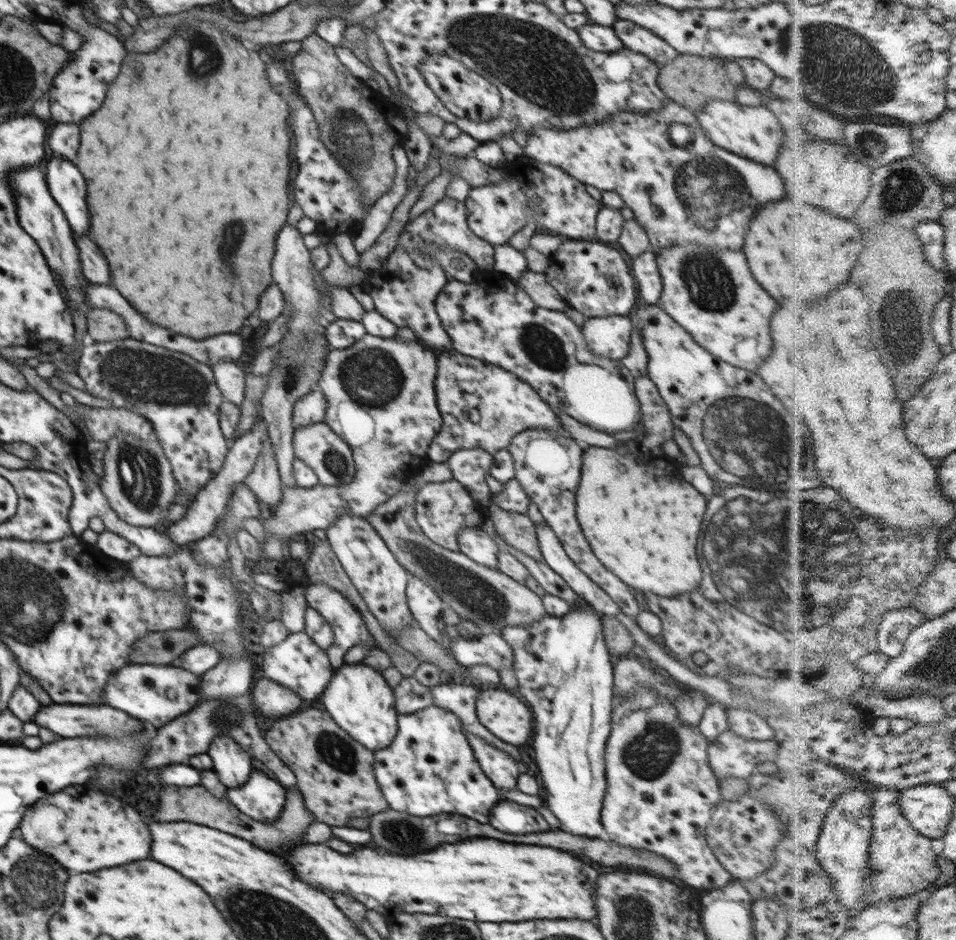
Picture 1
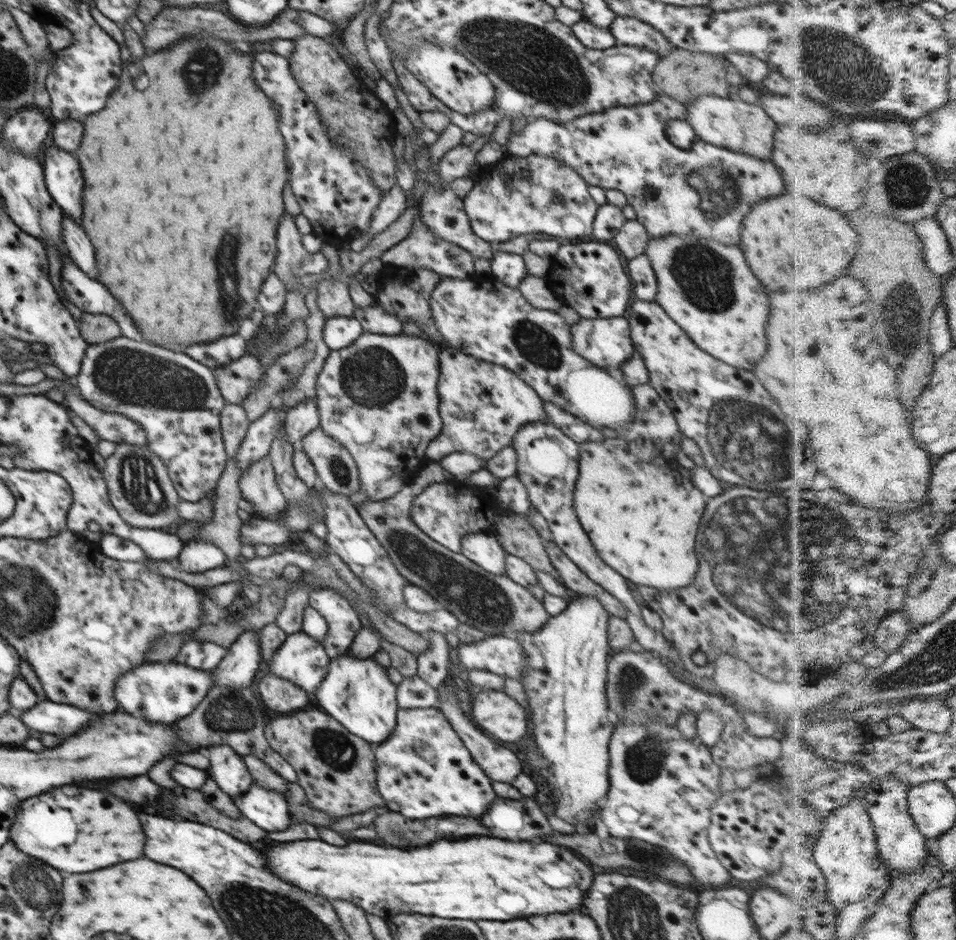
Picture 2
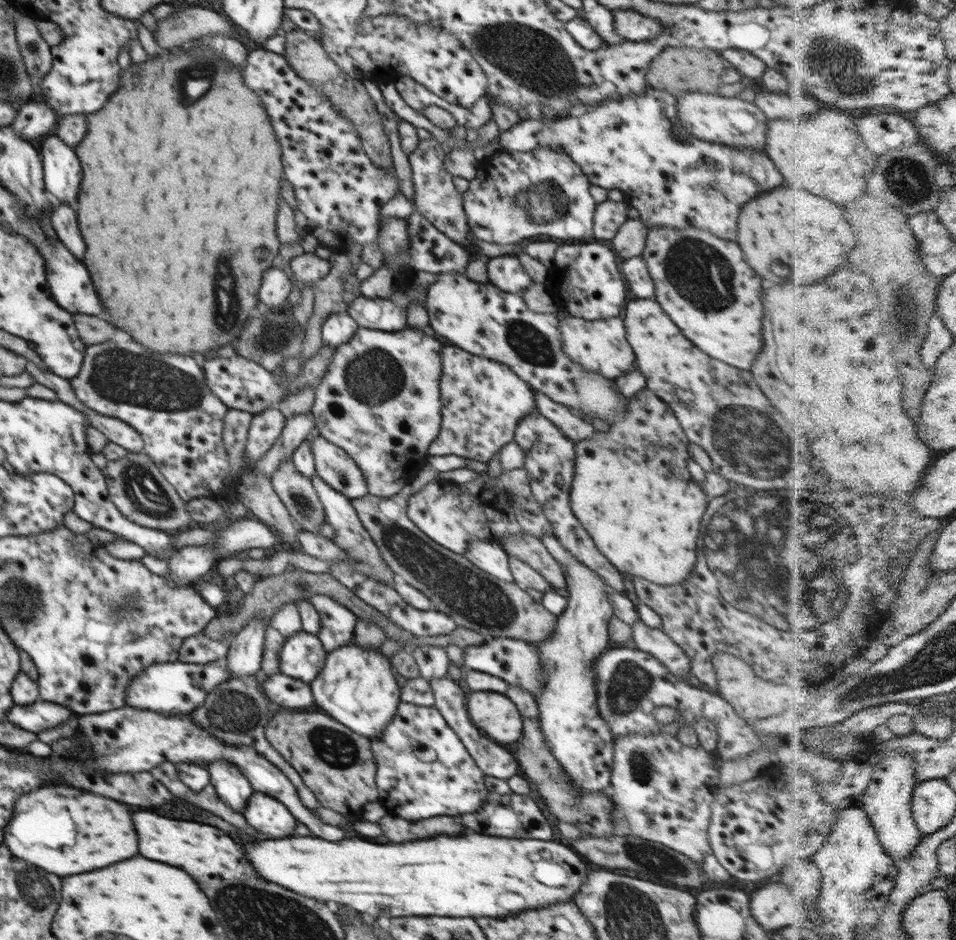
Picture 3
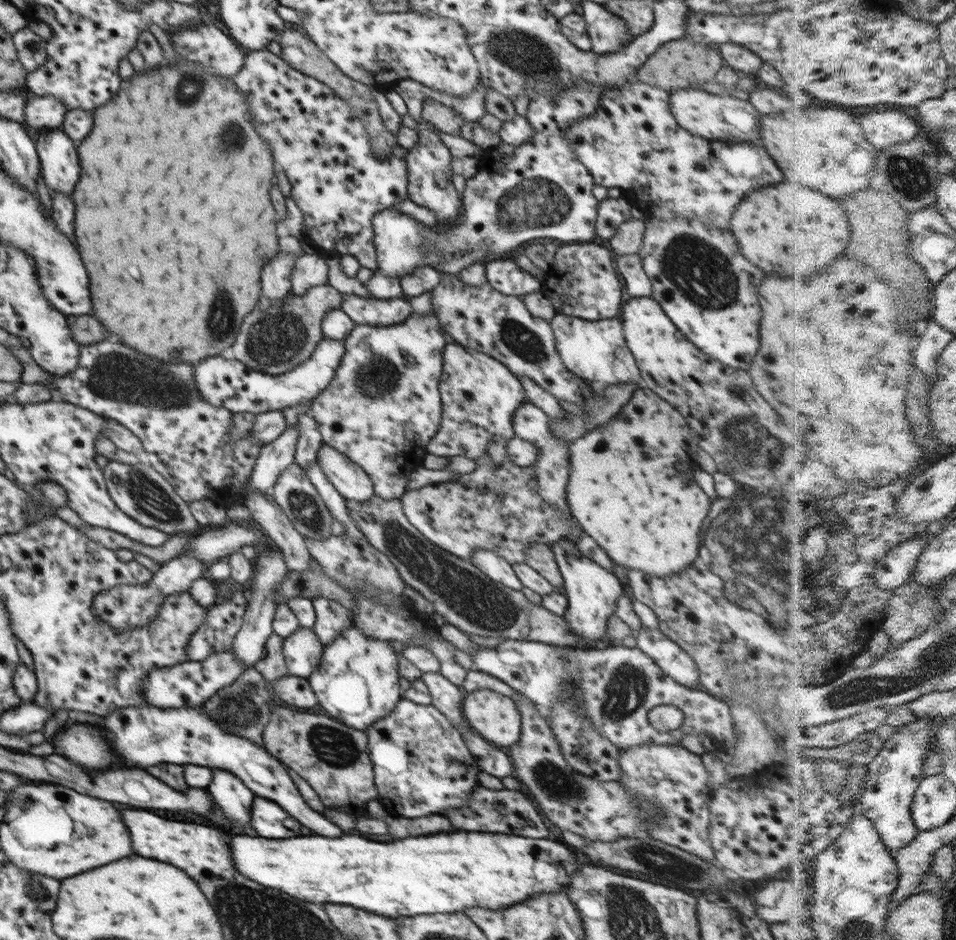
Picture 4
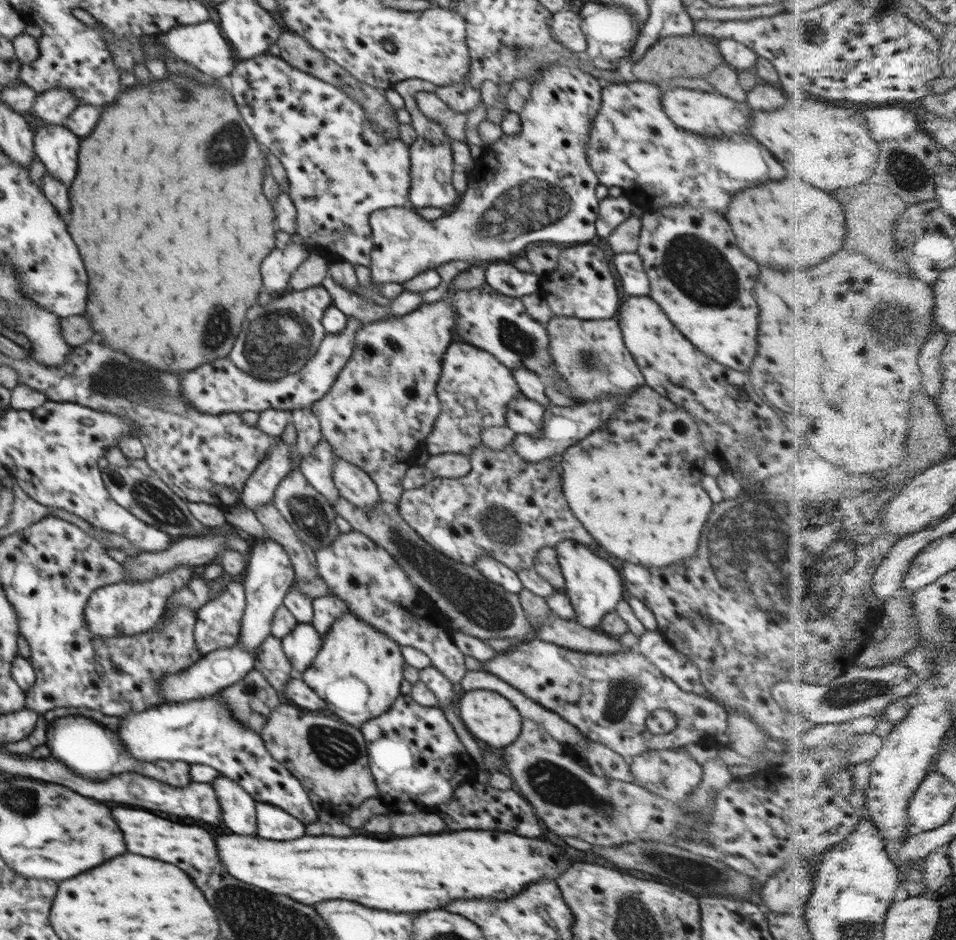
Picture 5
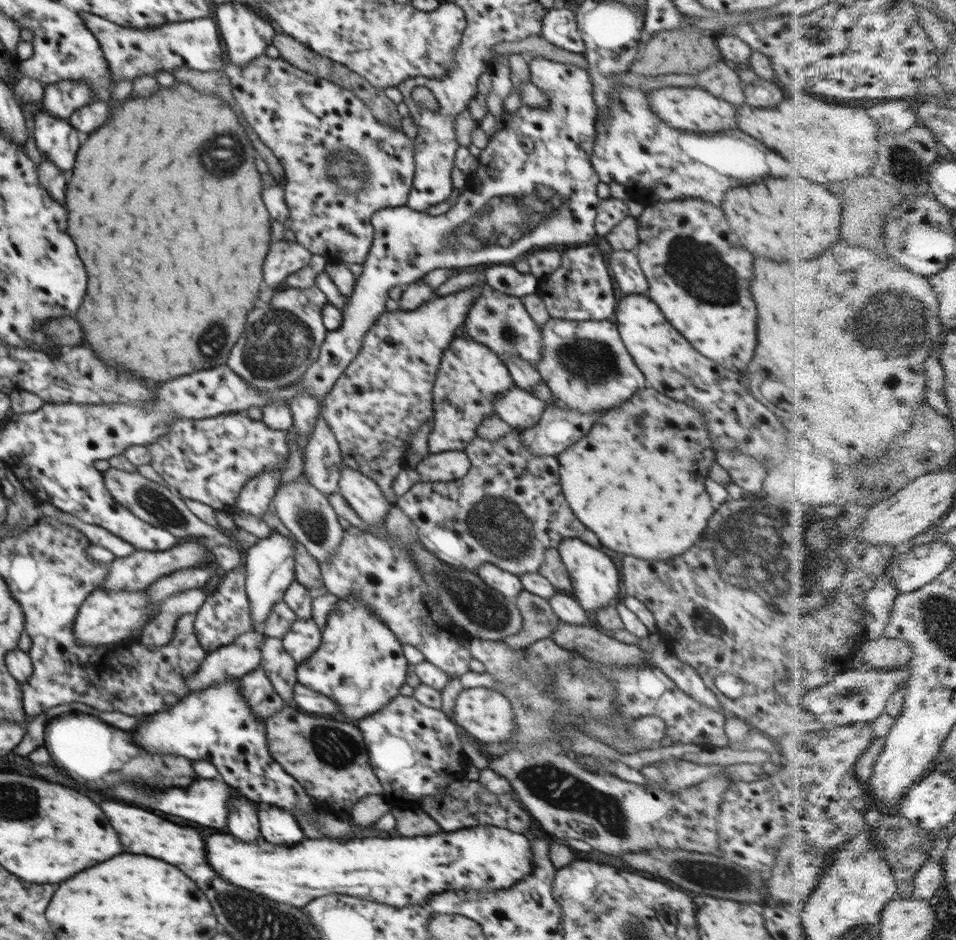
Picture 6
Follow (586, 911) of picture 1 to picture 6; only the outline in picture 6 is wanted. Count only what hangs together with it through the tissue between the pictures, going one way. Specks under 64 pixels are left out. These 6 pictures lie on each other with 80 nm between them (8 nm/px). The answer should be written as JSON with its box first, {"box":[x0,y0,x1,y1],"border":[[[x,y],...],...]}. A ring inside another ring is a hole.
{"box":[206,826,534,906],"border":[[[476,826],[468,830],[456,830],[456,832],[440,832],[434,836],[414,836],[414,838],[354,838],[348,842],[338,842],[330,838],[322,840],[308,840],[294,846],[276,846],[266,840],[258,842],[240,842],[232,834],[214,834],[206,838],[206,852],[210,858],[210,866],[226,878],[230,884],[248,888],[252,892],[264,894],[272,900],[292,904],[292,906],[304,906],[318,898],[328,894],[347,894],[365,898],[372,902],[387,904],[388,906],[414,906],[425,905],[426,900],[434,896],[436,892],[448,892],[448,890],[504,890],[520,882],[524,876],[528,876],[534,870],[534,854],[532,854],[532,842],[526,838],[528,835],[510,830],[502,830],[499,826]]]}

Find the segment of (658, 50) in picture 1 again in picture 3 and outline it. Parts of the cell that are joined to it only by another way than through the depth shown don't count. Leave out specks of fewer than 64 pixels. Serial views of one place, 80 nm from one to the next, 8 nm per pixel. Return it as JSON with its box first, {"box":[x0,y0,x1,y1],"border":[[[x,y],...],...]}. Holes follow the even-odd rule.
{"box":[611,9,660,41],"border":[[[614,9],[611,12],[615,19],[616,35],[624,41],[650,41],[660,35],[660,24],[642,13],[629,9]]]}

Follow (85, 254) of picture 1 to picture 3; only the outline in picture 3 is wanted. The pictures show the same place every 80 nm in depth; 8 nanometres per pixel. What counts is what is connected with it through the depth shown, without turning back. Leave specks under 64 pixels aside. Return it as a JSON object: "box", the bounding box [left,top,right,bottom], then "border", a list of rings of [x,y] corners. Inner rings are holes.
{"box":[51,201,86,261],"border":[[[54,201],[51,212],[51,223],[63,245],[80,261],[86,254],[86,244],[80,234],[76,212],[62,202]]]}

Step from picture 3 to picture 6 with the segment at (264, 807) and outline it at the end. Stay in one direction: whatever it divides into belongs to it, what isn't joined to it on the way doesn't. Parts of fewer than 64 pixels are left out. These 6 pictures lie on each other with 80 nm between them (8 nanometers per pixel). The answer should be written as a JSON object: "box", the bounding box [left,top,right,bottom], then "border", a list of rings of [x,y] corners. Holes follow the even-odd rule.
{"box":[257,807,304,844],"border":[[[266,807],[257,812],[262,838],[272,844],[296,844],[304,838],[295,816],[280,807]]]}

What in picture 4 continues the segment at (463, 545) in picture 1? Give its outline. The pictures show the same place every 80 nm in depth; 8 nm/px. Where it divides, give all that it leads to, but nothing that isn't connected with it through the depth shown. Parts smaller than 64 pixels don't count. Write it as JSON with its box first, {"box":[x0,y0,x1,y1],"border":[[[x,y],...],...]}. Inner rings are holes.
{"box":[470,549,523,590],"border":[[[486,549],[474,550],[470,562],[487,577],[496,582],[501,582],[504,586],[514,590],[521,590],[523,587],[512,566],[504,558],[500,558],[496,552],[490,552],[490,550]]]}

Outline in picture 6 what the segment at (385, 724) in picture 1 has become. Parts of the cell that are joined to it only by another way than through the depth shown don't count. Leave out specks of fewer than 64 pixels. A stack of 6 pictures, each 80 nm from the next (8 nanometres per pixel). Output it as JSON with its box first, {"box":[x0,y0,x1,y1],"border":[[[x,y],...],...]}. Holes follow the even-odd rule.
{"box":[297,596,409,720],"border":[[[344,596],[343,598],[339,598],[337,602],[337,606],[333,612],[328,615],[328,619],[326,620],[326,627],[321,631],[322,640],[321,645],[314,651],[314,654],[310,658],[306,660],[302,660],[300,664],[297,665],[297,682],[331,698],[339,708],[340,714],[344,714],[348,720],[360,720],[362,718],[366,718],[379,710],[382,710],[395,696],[398,696],[400,693],[400,686],[405,683],[406,673],[408,670],[409,662],[403,653],[403,644],[396,638],[394,633],[380,621],[377,619],[375,615],[371,613],[371,610],[357,598],[353,596]]]}

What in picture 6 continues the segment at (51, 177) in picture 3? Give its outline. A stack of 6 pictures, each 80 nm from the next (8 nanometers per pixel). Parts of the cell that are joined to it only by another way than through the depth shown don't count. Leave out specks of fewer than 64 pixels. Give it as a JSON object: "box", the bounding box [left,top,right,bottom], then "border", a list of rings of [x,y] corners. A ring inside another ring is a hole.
{"box":[33,108,80,172],"border":[[[33,108],[33,116],[36,147],[54,166],[70,172],[74,168],[76,152],[80,150],[78,132],[64,122],[66,119],[56,118],[45,110]]]}

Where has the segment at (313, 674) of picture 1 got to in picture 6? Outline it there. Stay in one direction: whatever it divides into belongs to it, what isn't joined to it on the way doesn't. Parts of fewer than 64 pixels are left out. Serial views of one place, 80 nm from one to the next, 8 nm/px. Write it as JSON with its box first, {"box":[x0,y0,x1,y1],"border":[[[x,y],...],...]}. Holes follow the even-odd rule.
{"box":[282,619,322,664],"border":[[[297,619],[290,631],[283,636],[282,642],[286,652],[300,664],[310,658],[321,645],[322,634],[318,623],[312,619]]]}

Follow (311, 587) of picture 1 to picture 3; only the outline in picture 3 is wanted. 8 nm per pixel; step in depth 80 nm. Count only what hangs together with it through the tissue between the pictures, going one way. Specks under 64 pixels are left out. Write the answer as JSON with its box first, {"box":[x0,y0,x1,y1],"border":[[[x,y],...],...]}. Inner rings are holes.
{"box":[308,594,357,653],"border":[[[313,594],[308,600],[318,611],[321,626],[317,637],[327,653],[353,640],[357,617],[351,610],[330,595]]]}

